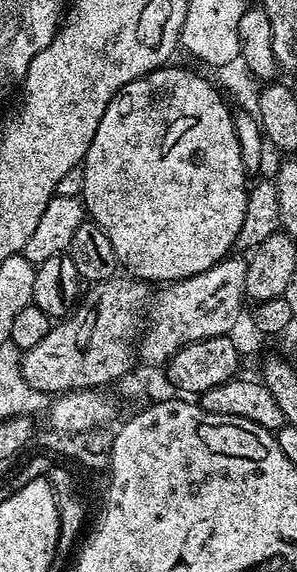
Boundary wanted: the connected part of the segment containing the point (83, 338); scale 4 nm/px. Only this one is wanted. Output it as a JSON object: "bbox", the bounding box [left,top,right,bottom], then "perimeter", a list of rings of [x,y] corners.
{"bbox":[21,277,150,397],"perimeter":[[[113,277],[91,284],[72,314],[52,326],[50,333],[46,333],[46,337],[39,345],[34,345],[34,349],[21,354],[22,377],[34,389],[42,390],[51,397],[69,391],[102,389],[106,383],[115,384],[133,370],[133,347],[142,335],[140,318],[143,315],[145,318],[150,303],[150,287],[142,279],[120,278]]]}

